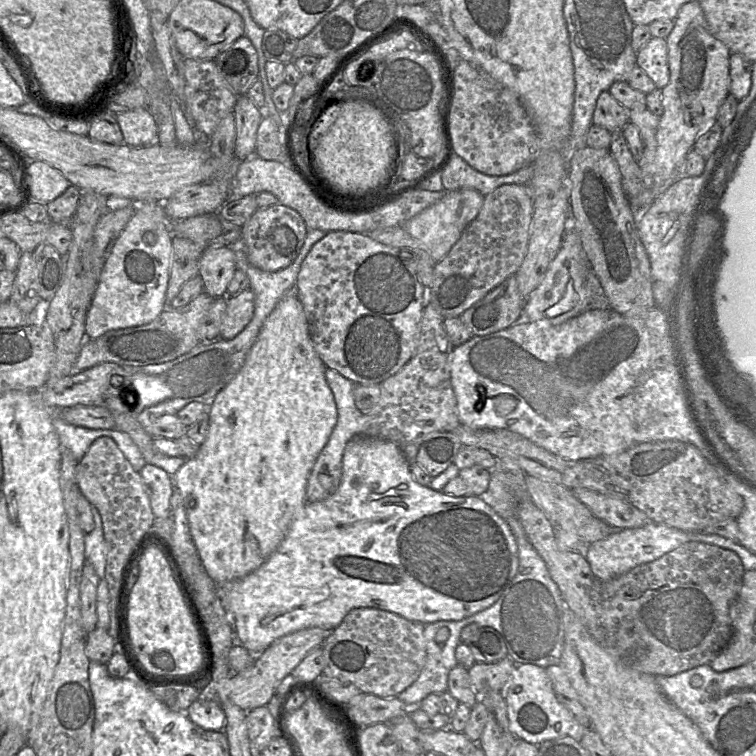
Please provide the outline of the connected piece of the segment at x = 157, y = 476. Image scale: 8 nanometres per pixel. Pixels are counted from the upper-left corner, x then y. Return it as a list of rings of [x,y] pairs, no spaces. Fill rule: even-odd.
[[[146,463],[140,470],[154,516],[166,518],[171,515],[171,496],[174,489],[173,476],[156,465]]]

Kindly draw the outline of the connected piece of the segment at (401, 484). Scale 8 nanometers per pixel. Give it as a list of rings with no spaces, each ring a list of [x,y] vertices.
[[[356,436],[352,438],[345,447],[343,458],[342,458],[342,478],[341,483],[334,495],[328,499],[317,501],[317,502],[307,502],[302,514],[294,521],[288,534],[280,543],[278,548],[270,555],[270,557],[256,570],[249,573],[248,575],[233,580],[228,583],[222,583],[218,585],[219,589],[219,598],[222,601],[226,612],[228,613],[228,618],[232,624],[232,627],[235,631],[235,642],[240,643],[245,648],[247,648],[254,655],[261,654],[265,651],[276,639],[292,633],[297,630],[306,629],[306,628],[322,628],[328,631],[334,630],[347,616],[347,614],[357,608],[373,608],[382,611],[387,611],[399,615],[409,621],[420,623],[422,625],[427,625],[429,623],[438,622],[438,621],[460,621],[464,618],[472,616],[480,611],[483,611],[490,606],[492,606],[503,594],[503,592],[510,585],[511,581],[517,574],[519,567],[519,557],[518,557],[518,545],[516,538],[509,527],[508,523],[499,516],[494,509],[486,502],[485,496],[476,496],[476,495],[466,495],[466,496],[451,496],[447,495],[443,491],[435,491],[430,487],[420,485],[414,478],[410,470],[410,463],[407,458],[404,456],[400,448],[393,442],[383,440],[380,438],[373,438],[367,436]]]

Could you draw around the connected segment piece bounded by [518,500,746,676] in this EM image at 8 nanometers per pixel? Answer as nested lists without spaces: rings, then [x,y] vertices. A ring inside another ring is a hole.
[[[532,500],[519,506],[518,518],[528,540],[545,561],[566,606],[596,640],[610,643],[632,667],[654,676],[674,676],[701,665],[709,665],[731,640],[733,625],[730,607],[741,590],[746,571],[735,552],[691,541],[652,562],[638,565],[611,580],[602,581],[593,574],[582,554],[559,549],[553,525]]]

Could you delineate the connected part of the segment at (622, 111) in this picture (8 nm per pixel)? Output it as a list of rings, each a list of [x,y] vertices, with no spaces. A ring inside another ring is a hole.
[[[608,91],[602,92],[596,102],[593,124],[612,131],[622,131],[629,122],[630,110],[621,105]]]

